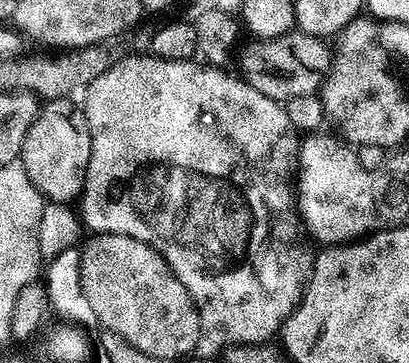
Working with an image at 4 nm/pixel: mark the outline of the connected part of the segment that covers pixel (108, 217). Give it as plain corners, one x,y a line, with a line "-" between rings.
130,54
129,57
121,59
116,64
110,65
103,70
92,82
88,83
87,91
89,95
85,98
83,109
85,117
89,120
89,131
93,136
93,144
91,146
91,160
89,161
89,171
85,177
85,189
81,191
79,199
79,217
86,227
89,226
94,231
94,235
103,234
122,234
123,236
131,236
135,240
143,240
143,244
147,244
151,248
155,248
167,260
167,264
175,272
175,276
179,276
179,280
189,294
193,297
193,303
197,305
197,310
201,314
201,329
206,335
209,334
213,338
218,338
221,344
259,344
260,342
268,342
276,339
281,332
282,324
287,320
287,316
291,316
291,312
301,303
301,293
305,291
305,286
309,282
309,274
313,271
313,259
315,257
314,247
311,245
311,239
301,221
301,215
297,208
297,195
295,193
295,175
297,172
297,151
299,149
299,131
291,124
291,120
287,120
287,112
282,103
271,100
267,96
263,96
263,92
259,92
259,88
255,88
244,77
236,78
233,74
228,74
225,70
220,70
217,66
200,66
200,61
190,60
167,60
144,54

